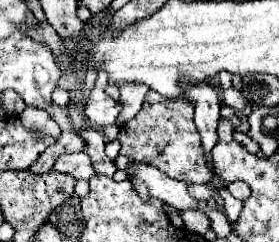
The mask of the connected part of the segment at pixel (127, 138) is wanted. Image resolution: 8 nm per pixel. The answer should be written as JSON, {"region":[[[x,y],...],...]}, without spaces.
{"region":[[[148,91],[138,115],[120,127],[118,141],[122,145],[120,155],[126,155],[138,163],[158,167],[172,179],[186,181],[190,185],[202,185],[212,181],[200,143],[200,133],[192,121],[192,105],[184,97],[164,99],[156,91]]]}

